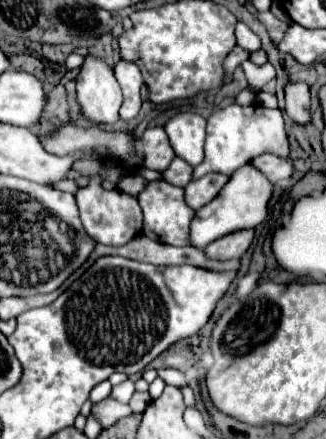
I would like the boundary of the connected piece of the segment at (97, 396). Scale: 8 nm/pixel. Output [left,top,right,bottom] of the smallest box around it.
[90,380,112,404]

